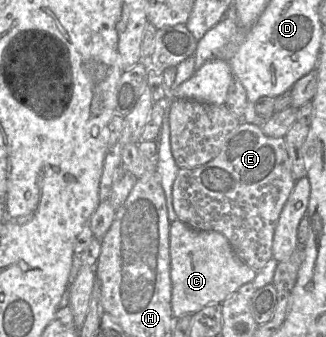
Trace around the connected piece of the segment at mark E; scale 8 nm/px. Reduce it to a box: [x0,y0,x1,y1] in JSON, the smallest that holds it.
[172,122,295,271]

